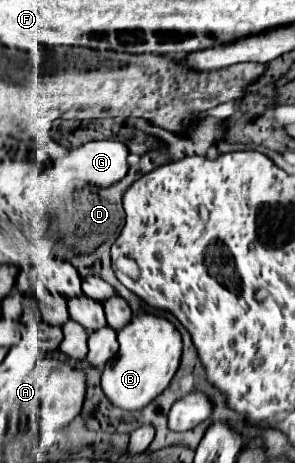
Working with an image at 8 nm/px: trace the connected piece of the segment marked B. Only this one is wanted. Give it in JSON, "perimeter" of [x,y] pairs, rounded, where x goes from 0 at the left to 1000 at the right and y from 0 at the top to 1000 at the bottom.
{"perimeter":[[[478,678],[458,683],[410,717],[397,717],[397,734],[403,760],[383,778],[363,782],[349,799],[342,838],[376,873],[390,873],[397,881],[437,890],[485,886],[512,864],[525,864],[525,855],[539,855],[573,834],[586,808],[600,803],[614,778],[614,721],[559,687]]]}

